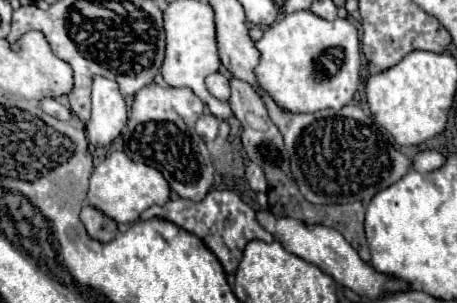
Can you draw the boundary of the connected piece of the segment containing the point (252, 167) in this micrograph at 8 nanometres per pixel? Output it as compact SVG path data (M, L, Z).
M252 162L246 166L246 180L248 180L248 184L250 184L250 188L254 192L266 192L264 172L256 164L252 164Z

